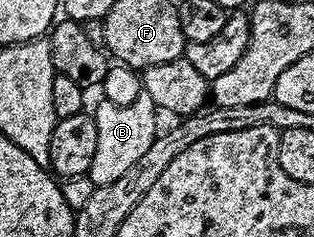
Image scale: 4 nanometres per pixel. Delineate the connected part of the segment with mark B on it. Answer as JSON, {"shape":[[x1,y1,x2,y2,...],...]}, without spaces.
{"shape":[[143,91,139,94,129,107,113,106,104,99,98,103,96,110,93,110,97,122,97,149,87,175,96,187,108,185,114,179,121,178,126,170,129,170,129,167,133,166,146,150,149,150,149,146,155,141,159,132,157,129,159,109,148,92]]}

